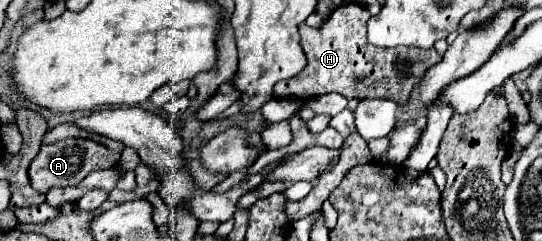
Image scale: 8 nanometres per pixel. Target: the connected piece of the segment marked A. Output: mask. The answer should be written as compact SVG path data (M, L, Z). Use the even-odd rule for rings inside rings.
M62 139L62 141L56 141L52 145L40 147L40 153L30 163L28 175L30 175L32 187L38 193L46 195L52 187L78 185L88 173L98 171L98 169L112 169L118 165L118 161L120 161L120 153L116 153L100 143L94 143L90 139Z

